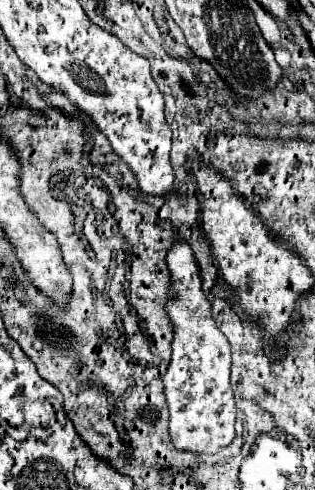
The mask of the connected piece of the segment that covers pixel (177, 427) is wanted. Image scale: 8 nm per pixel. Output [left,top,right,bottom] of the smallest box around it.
[164,242,236,452]

